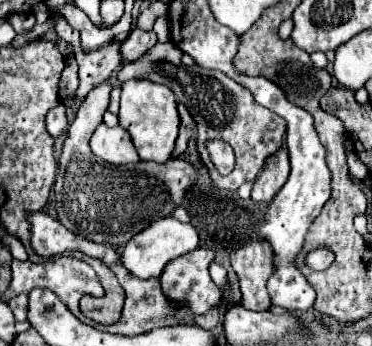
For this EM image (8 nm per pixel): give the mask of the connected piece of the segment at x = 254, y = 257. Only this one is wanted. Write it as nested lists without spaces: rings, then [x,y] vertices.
[[[253,240],[229,254],[229,262],[235,268],[243,292],[243,306],[261,312],[269,308],[267,280],[275,272],[275,254],[267,240]]]

